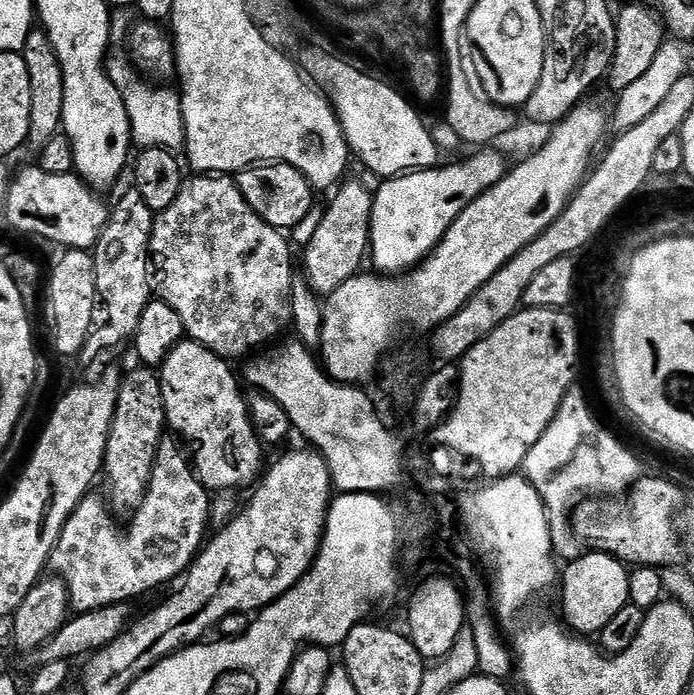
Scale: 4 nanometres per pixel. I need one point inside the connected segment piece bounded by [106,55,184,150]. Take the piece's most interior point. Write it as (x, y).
(156, 112)

